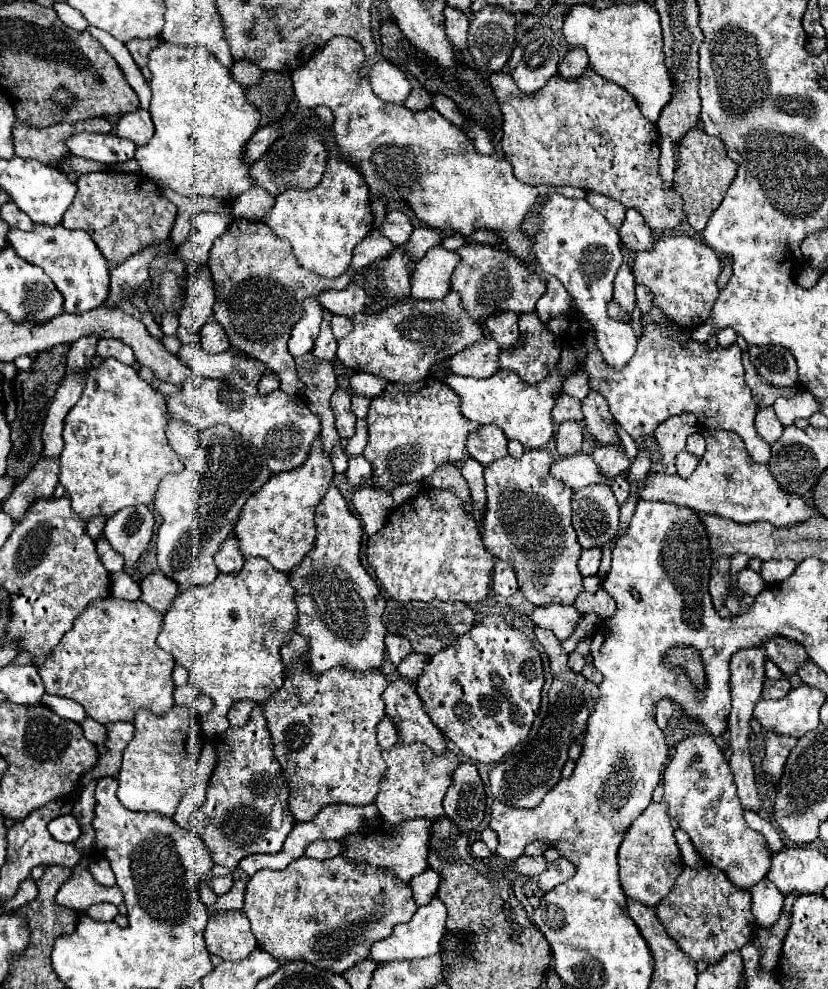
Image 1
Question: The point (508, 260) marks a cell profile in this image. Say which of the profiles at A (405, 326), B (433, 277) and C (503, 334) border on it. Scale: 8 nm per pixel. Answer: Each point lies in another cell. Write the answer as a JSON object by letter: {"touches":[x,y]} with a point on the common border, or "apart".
{"A":{"touches":[466,309]},"B":{"touches":[454,270]},"C":{"touches":[498,313]}}

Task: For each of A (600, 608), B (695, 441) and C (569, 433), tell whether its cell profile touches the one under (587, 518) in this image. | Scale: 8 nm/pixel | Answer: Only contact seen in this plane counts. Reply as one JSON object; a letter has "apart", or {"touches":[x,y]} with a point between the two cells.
{"A":"apart","B":"apart","C":"apart"}

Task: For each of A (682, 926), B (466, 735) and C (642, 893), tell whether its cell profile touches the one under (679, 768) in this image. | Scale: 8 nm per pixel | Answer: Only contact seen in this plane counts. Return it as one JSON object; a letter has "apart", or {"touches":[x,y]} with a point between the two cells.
{"A":{"touches":[726,876]},"B":"apart","C":{"touches":[666,808]}}

